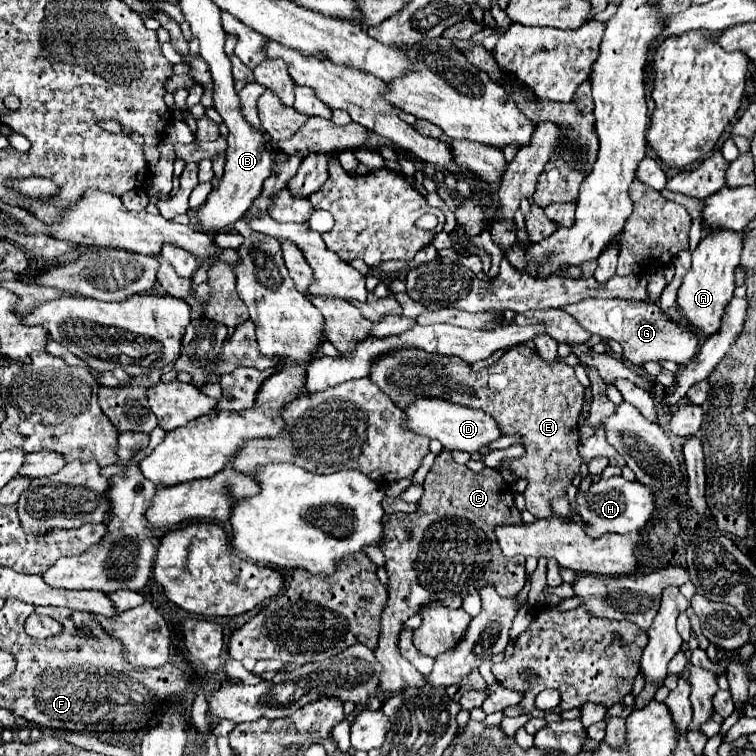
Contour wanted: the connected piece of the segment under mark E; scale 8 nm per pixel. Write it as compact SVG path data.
M516 345L504 351L504 355L492 363L486 369L474 371L470 363L462 361L460 357L452 355L440 355L440 353L426 353L422 349L410 347L410 349L396 349L386 353L384 357L376 357L370 367L370 381L376 383L392 401L396 407L406 409L410 407L416 399L422 397L434 397L434 399L446 399L450 403L458 403L464 407L476 407L486 413L490 413L504 435L522 435L522 443L526 447L526 457L520 459L504 459L506 463L518 477L528 479L528 487L524 491L526 497L526 509L538 517L538 519L548 519L554 517L556 513L552 511L552 499L566 495L566 489L570 487L572 479L576 477L580 469L580 455L578 455L578 415L584 403L584 387L574 375L574 369L566 363L558 365L548 365L542 361L540 355L536 355L534 349L526 345Z

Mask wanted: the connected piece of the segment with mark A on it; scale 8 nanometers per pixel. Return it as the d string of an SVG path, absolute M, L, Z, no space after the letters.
M706 229L698 247L692 253L692 267L686 273L678 289L678 309L682 317L700 331L700 335L710 337L720 327L720 313L724 311L724 301L734 293L734 269L740 265L740 253L746 233L732 229Z

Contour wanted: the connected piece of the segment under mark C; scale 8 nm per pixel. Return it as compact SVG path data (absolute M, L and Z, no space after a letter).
M442 451L426 475L418 511L412 515L392 513L386 517L382 553L386 557L390 583L388 601L382 613L382 635L374 651L384 669L380 677L382 691L402 693L408 687L426 685L426 679L398 651L398 633L402 623L422 605L454 595L466 597L470 593L478 593L480 585L488 583L496 585L498 593L504 597L516 595L524 587L525 558L504 557L494 535L496 527L502 525L524 525L520 511L514 505L512 487L504 483L496 469L474 473L460 467L452 459L450 451Z

